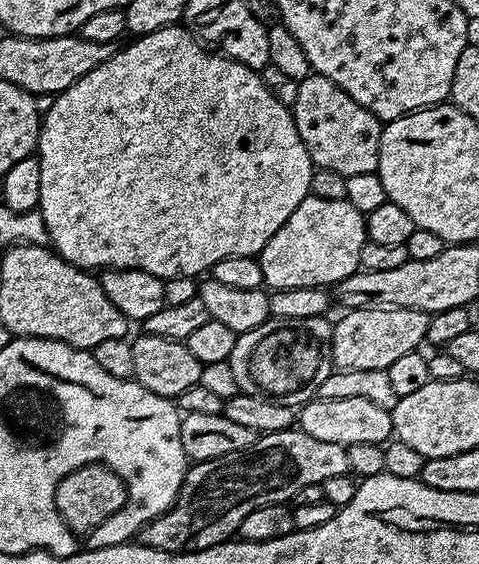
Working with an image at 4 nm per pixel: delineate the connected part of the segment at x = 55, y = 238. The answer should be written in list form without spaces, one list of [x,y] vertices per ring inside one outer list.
[[[184,26],[154,30],[154,34],[137,36],[116,51],[106,62],[80,78],[56,96],[54,106],[43,113],[40,122],[38,159],[42,170],[42,190],[38,211],[46,222],[51,247],[66,262],[85,270],[123,270],[137,268],[154,274],[159,280],[179,276],[199,277],[207,273],[222,258],[235,256],[259,257],[260,251],[278,234],[282,222],[298,210],[300,203],[312,191],[314,165],[294,122],[289,108],[282,106],[270,90],[266,90],[259,71],[229,60],[223,54],[211,56],[209,49]]]

